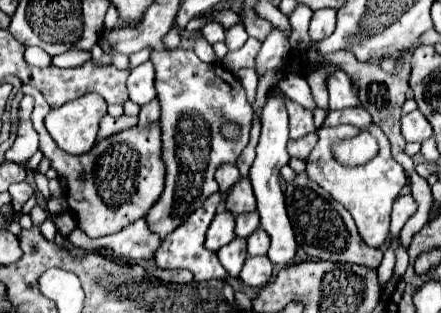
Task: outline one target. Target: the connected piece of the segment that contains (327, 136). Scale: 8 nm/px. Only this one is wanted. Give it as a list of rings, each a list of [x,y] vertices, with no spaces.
[[[371,124],[369,134],[373,134],[379,140],[377,158],[373,158],[367,164],[357,166],[357,168],[343,168],[341,164],[337,164],[333,160],[332,146],[342,140],[343,135],[357,134],[359,128],[355,128],[355,126],[321,126],[315,132],[319,136],[319,142],[307,158],[305,172],[309,174],[311,180],[315,180],[321,188],[325,188],[335,200],[339,200],[339,204],[343,204],[351,212],[361,238],[369,246],[373,246],[373,248],[383,246],[389,236],[391,206],[407,182],[407,174],[405,174],[403,166],[399,162],[395,162],[395,158],[391,156],[391,146],[387,142],[387,136],[383,134],[383,130],[379,130],[379,126]]]

